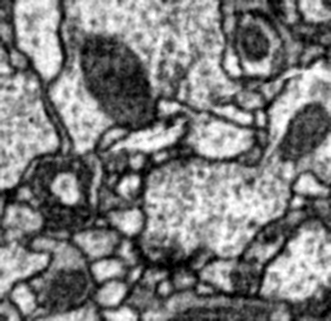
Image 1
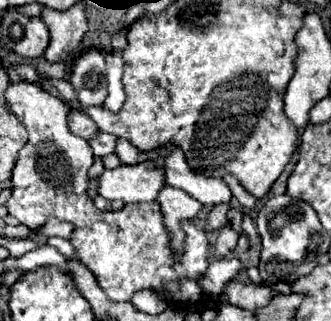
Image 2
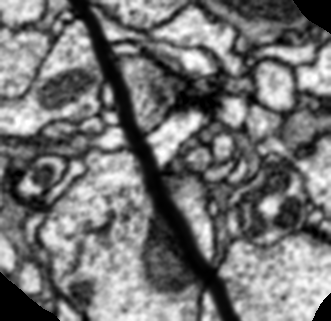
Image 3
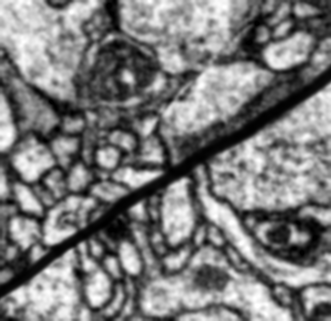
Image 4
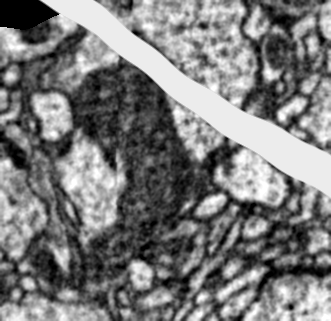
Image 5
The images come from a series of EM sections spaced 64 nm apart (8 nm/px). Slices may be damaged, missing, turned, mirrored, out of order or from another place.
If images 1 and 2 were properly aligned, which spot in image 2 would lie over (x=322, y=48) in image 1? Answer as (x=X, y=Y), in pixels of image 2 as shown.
(x=25, y=78)

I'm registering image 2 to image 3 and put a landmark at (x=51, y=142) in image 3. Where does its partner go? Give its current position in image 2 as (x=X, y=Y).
(x=78, y=113)

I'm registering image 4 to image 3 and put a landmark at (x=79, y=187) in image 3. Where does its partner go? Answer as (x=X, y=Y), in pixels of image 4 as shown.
(x=270, y=201)

